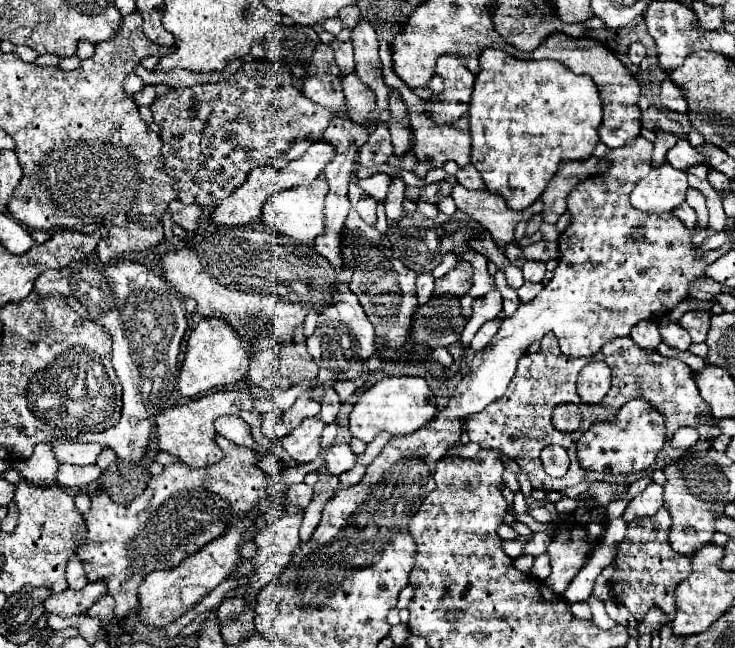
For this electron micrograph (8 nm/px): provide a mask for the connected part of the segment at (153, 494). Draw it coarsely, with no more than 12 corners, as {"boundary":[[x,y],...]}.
{"boundary":[[256,454],[170,464],[128,506],[92,494],[78,550],[116,618],[264,504]]}

